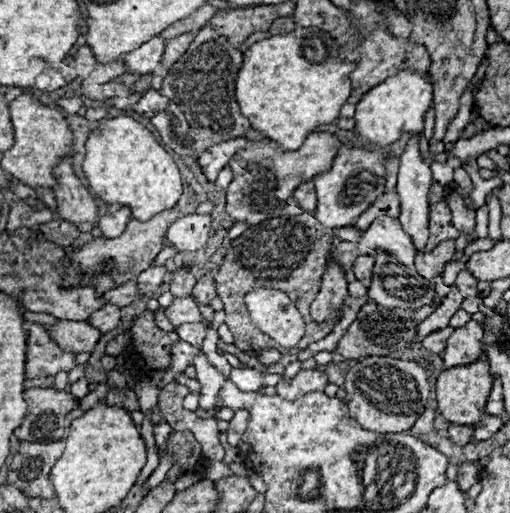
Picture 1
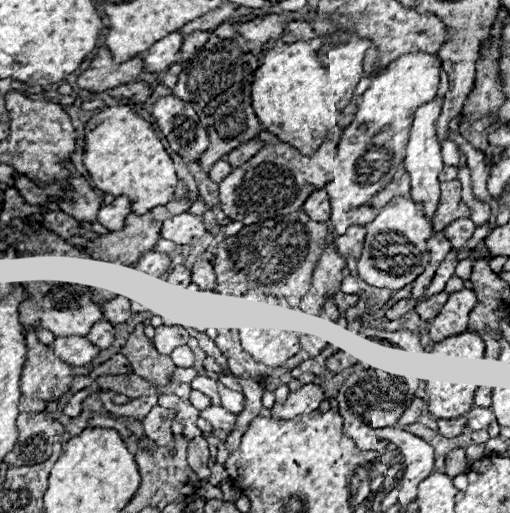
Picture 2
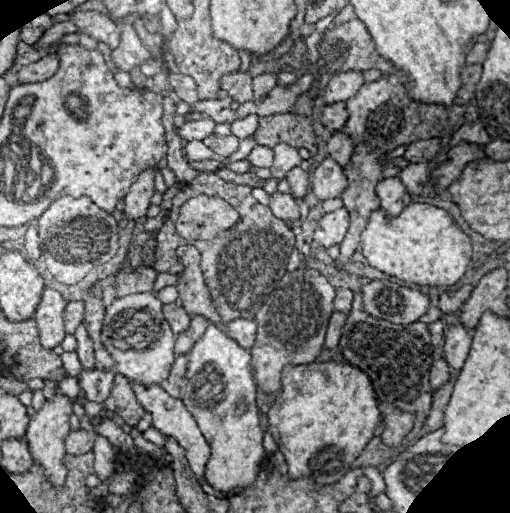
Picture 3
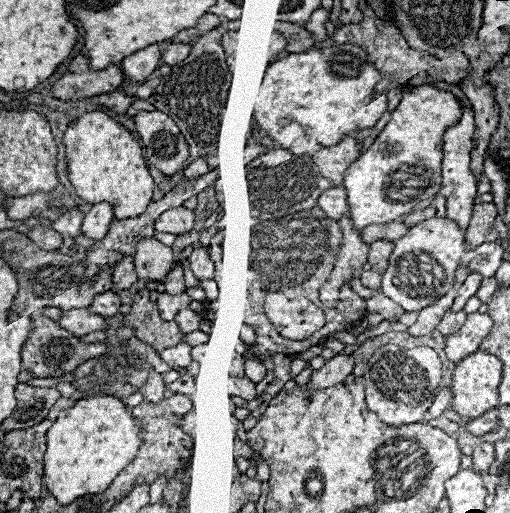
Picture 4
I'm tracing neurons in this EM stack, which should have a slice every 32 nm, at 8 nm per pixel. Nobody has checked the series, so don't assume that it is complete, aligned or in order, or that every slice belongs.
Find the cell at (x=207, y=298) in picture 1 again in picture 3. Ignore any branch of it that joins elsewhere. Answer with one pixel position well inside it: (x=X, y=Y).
(x=283, y=206)

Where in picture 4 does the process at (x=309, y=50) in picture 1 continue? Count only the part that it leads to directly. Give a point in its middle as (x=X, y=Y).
(x=312, y=100)

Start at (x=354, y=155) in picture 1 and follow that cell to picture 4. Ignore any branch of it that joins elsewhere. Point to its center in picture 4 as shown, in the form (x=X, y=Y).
(x=408, y=150)

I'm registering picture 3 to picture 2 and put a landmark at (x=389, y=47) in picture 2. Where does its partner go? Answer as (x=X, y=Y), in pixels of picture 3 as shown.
(x=272, y=482)

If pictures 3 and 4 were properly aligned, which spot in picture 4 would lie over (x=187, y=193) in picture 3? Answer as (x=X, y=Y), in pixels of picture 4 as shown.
(x=292, y=344)

